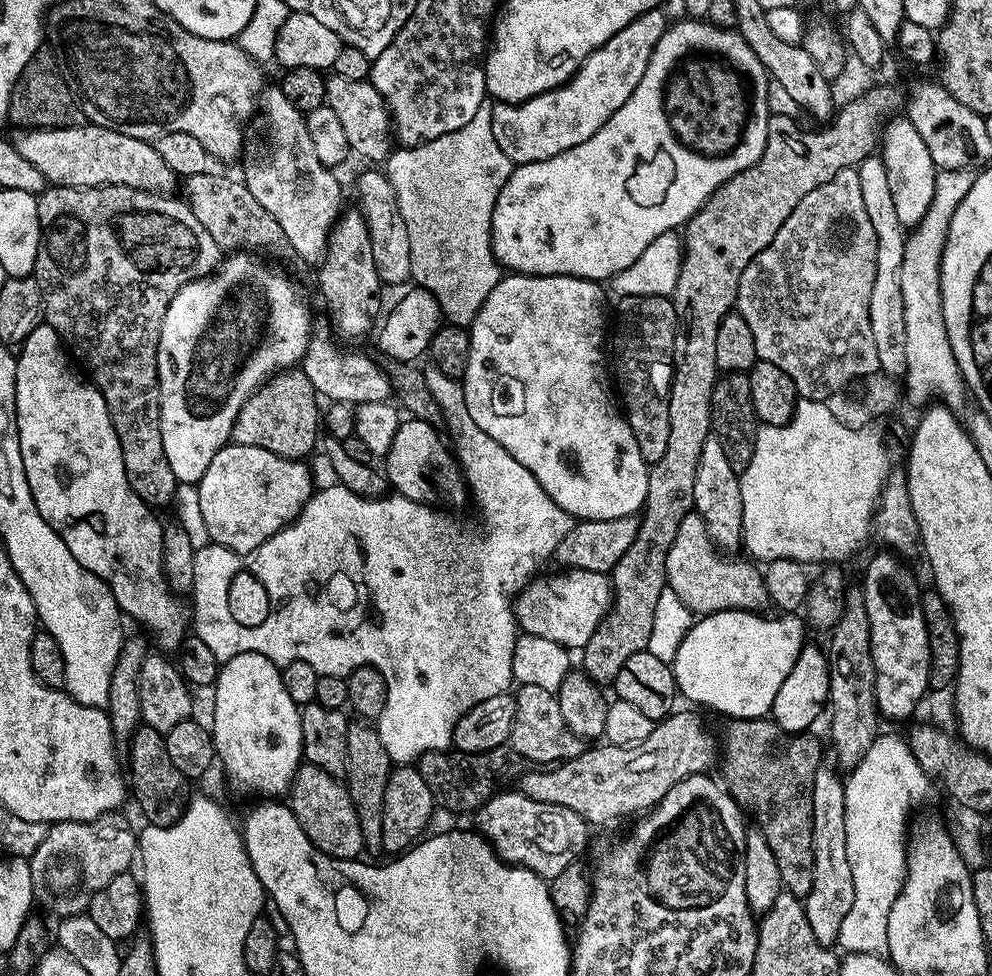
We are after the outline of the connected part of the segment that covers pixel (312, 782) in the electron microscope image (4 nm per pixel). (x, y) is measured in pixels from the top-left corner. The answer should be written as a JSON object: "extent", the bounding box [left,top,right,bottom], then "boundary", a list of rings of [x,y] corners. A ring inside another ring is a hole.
{"extent":[286,763,365,860],"boundary":[[[301,763],[286,800],[294,818],[298,818],[298,826],[302,826],[306,838],[310,838],[310,842],[314,842],[314,846],[327,856],[339,860],[354,860],[365,851],[362,826],[348,793],[348,785],[343,779],[326,774],[326,770],[313,764]]]}

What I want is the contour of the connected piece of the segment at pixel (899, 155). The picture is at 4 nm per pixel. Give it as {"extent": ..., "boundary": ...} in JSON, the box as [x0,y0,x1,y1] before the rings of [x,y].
{"extent":[878,115,938,226],"boundary":[[[893,115],[883,125],[878,155],[886,162],[886,175],[890,181],[890,194],[894,197],[898,222],[905,226],[922,222],[922,217],[930,206],[930,198],[934,198],[934,182],[938,169],[934,158],[930,158],[930,150],[926,150],[926,142],[922,142],[922,137],[918,130],[914,130],[907,115]]]}

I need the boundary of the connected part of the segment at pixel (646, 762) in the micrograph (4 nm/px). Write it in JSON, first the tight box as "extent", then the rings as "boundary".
{"extent":[519,711,718,825],"boundary":[[[673,711],[653,727],[650,738],[646,742],[638,742],[629,748],[601,743],[601,748],[589,747],[573,760],[565,760],[557,768],[548,766],[543,770],[528,770],[519,777],[519,791],[526,798],[534,798],[534,802],[546,802],[554,806],[566,806],[566,810],[574,810],[589,825],[608,824],[615,816],[628,816],[631,812],[651,810],[656,803],[682,778],[698,776],[709,771],[708,767],[718,760],[718,740],[712,737],[712,732],[692,712]]]}

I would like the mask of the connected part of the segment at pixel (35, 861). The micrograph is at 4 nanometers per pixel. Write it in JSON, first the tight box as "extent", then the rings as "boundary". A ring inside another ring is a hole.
{"extent":[28,811,138,918],"boundary":[[[119,811],[103,812],[93,820],[63,820],[48,828],[42,846],[34,850],[28,860],[32,894],[40,904],[56,918],[79,916],[87,913],[90,898],[110,878],[129,871],[138,856],[138,832],[128,825],[128,820]]]}

